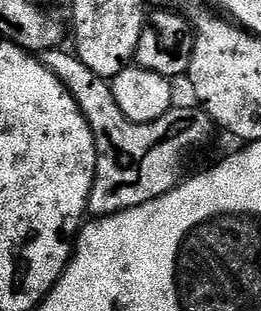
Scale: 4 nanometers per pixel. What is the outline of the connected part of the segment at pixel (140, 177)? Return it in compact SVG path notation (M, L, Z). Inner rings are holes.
M50 50L45 53L44 63L78 103L78 109L90 126L94 136L93 147L98 148L98 160L93 165L94 183L90 185L88 212L91 217L110 216L125 208L135 208L154 200L175 187L182 168L182 155L193 148L202 148L216 133L216 125L201 107L178 108L170 111L152 124L134 124L126 120L114 104L109 87L99 81L73 51Z

